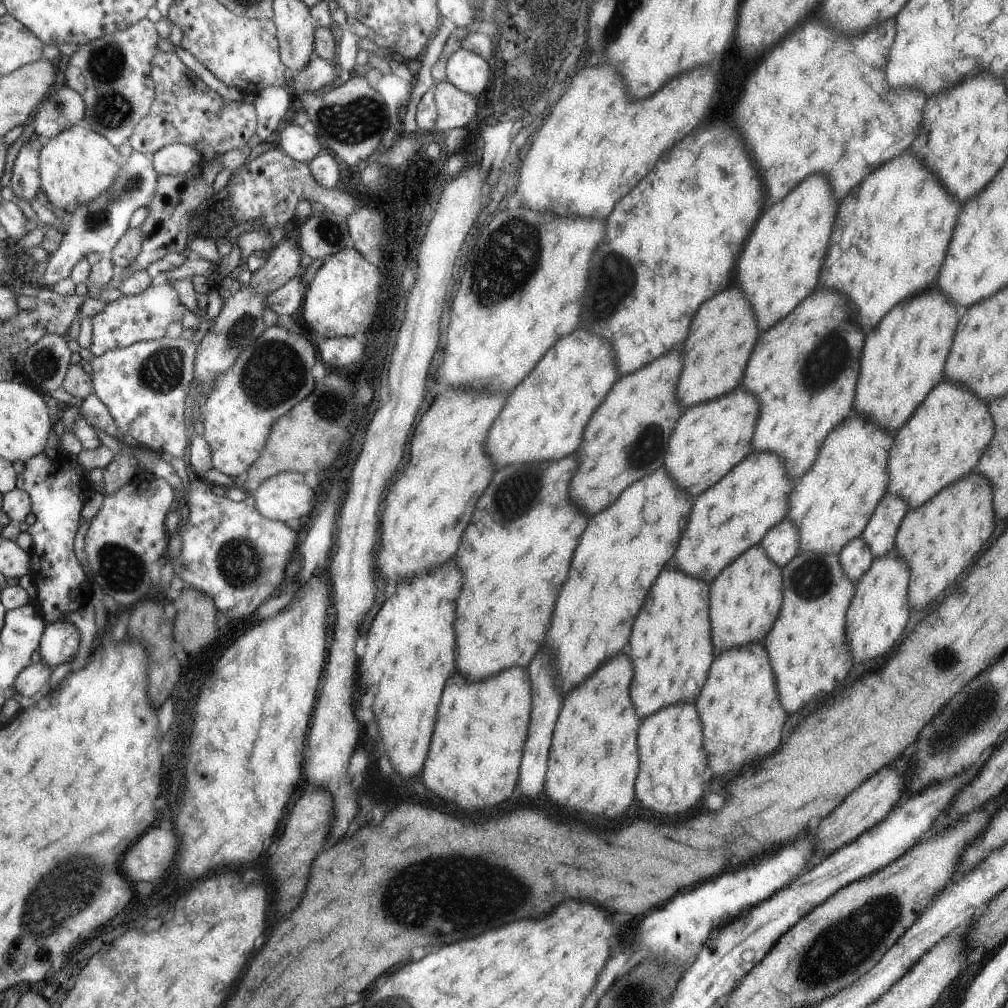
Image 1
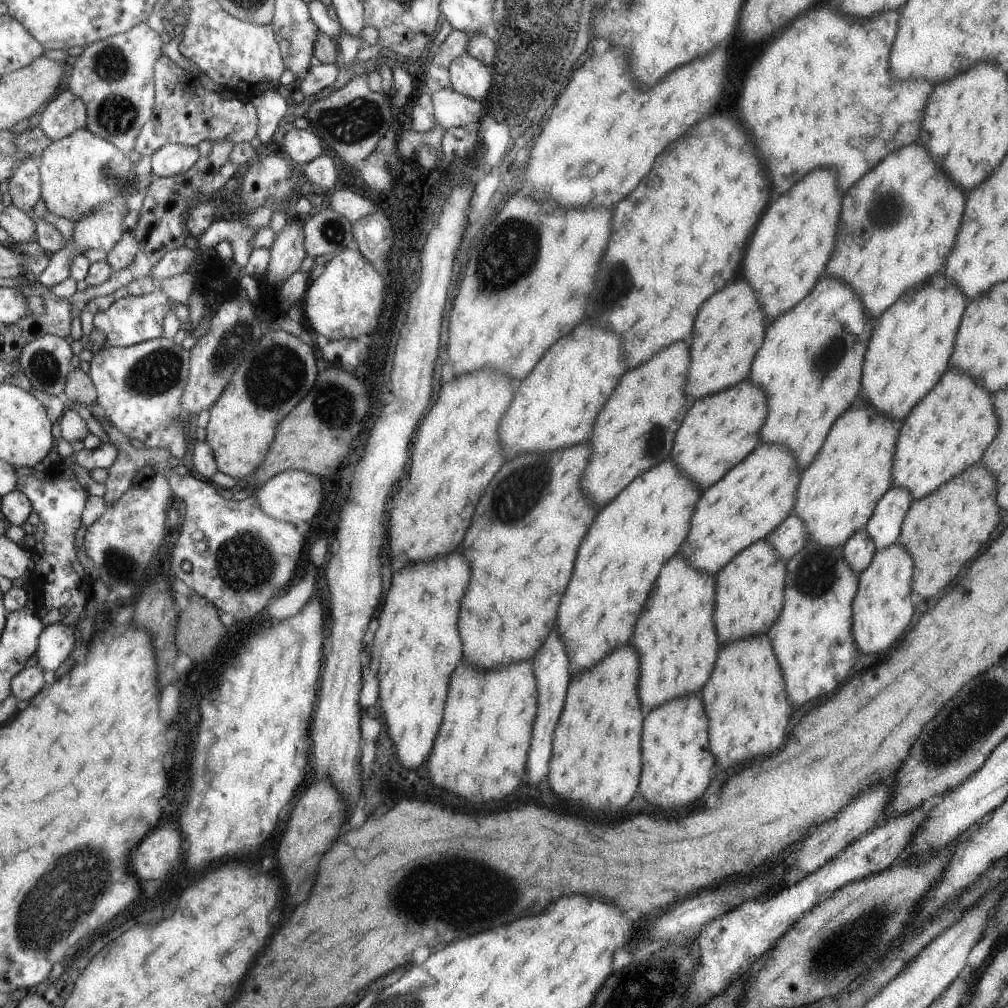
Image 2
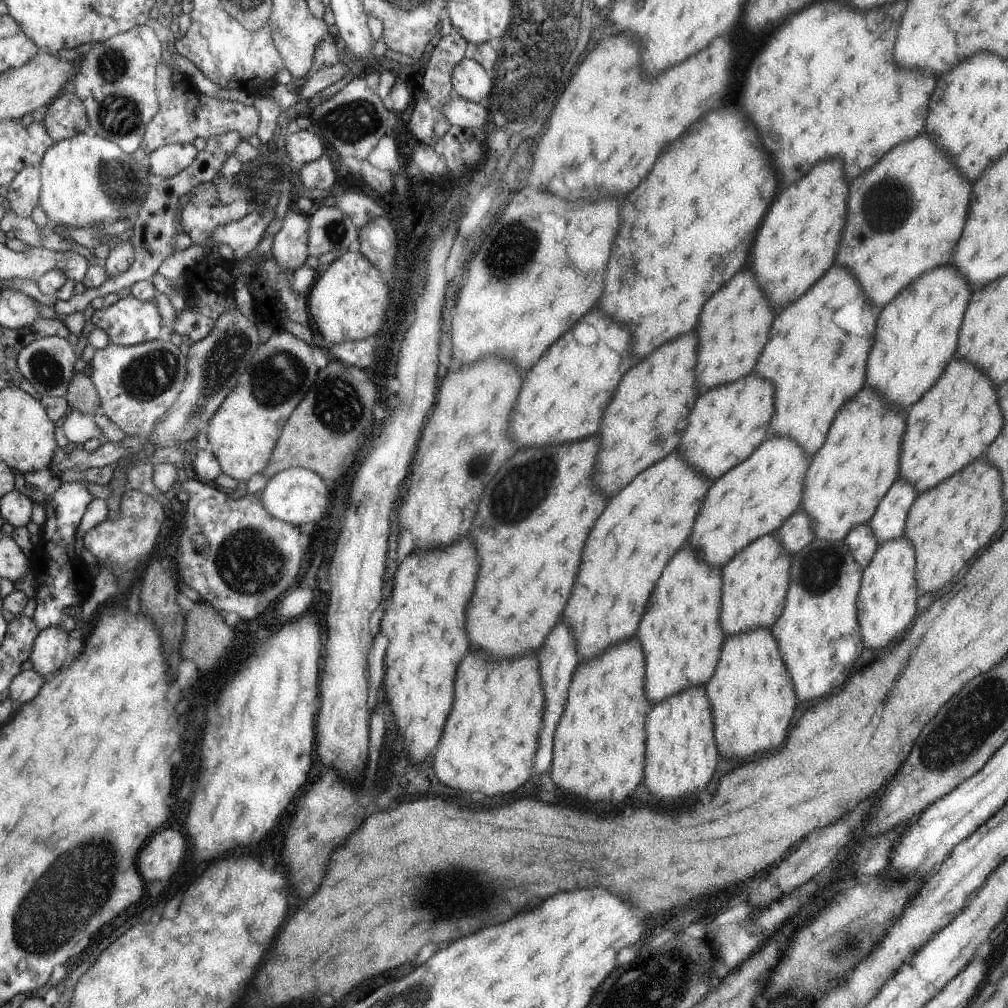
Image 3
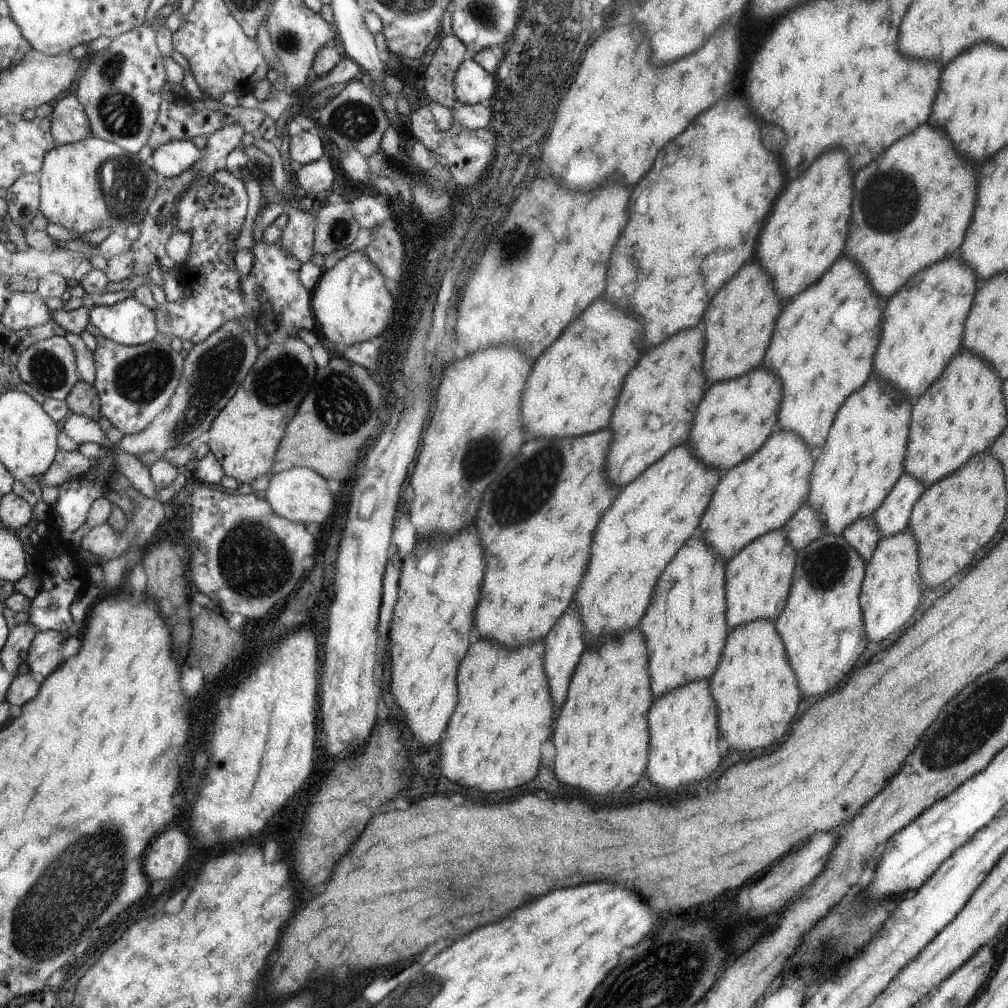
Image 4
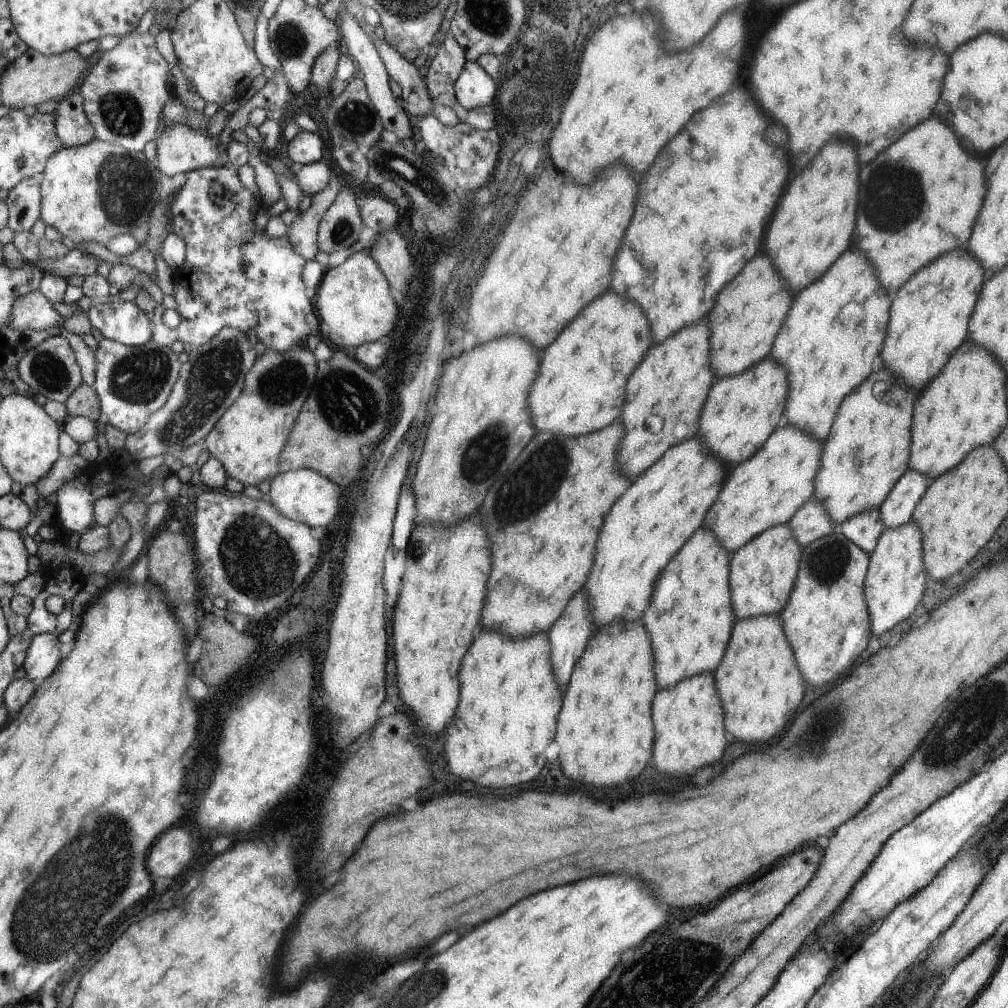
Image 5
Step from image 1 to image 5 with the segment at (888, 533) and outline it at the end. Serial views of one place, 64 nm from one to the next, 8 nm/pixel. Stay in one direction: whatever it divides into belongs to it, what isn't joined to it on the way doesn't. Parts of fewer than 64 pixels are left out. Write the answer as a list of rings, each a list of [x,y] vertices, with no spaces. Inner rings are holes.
[[[907,470],[878,506],[884,528],[895,528],[911,520],[917,502],[920,502],[923,492],[927,492],[928,488],[927,476]]]

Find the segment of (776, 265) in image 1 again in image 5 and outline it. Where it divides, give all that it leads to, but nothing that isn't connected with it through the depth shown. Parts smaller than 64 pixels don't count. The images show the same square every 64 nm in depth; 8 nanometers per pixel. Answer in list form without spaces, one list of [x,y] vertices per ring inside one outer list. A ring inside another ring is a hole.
[[[831,140],[831,144],[827,144],[819,156],[813,156],[811,164],[791,180],[791,188],[787,188],[787,196],[783,196],[779,212],[775,212],[775,224],[771,224],[771,232],[767,232],[767,244],[763,244],[767,256],[775,256],[775,264],[779,264],[777,270],[787,276],[786,282],[791,280],[791,294],[819,280],[839,254],[849,248],[855,226],[853,206],[857,208],[857,172],[855,150],[849,144]]]

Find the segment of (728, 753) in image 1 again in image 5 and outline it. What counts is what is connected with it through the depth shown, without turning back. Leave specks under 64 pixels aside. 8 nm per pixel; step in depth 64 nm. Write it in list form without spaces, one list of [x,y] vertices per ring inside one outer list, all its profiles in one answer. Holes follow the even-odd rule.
[[[755,616],[735,622],[731,648],[723,656],[723,664],[715,670],[723,704],[727,704],[727,734],[749,744],[767,742],[791,720],[797,704],[803,698],[803,678],[795,666],[791,646],[781,630],[777,616]]]

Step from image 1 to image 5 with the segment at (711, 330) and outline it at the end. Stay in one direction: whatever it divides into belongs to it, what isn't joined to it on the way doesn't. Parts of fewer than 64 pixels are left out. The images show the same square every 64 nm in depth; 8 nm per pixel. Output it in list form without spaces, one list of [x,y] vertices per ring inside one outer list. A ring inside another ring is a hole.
[[[761,254],[755,256],[755,260],[751,260],[751,264],[747,264],[747,268],[727,284],[727,288],[723,288],[723,296],[719,296],[719,304],[715,304],[715,312],[707,314],[707,320],[715,324],[715,336],[711,336],[715,356],[711,356],[711,364],[715,364],[715,372],[719,372],[719,376],[741,372],[767,356],[779,326],[791,308],[789,302],[793,300],[785,282],[775,272],[769,258]]]

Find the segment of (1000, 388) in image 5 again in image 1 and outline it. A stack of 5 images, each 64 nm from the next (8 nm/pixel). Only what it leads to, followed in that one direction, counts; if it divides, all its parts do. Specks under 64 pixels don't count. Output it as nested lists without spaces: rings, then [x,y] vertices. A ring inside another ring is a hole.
[[[942,379],[935,392],[931,392],[927,400],[923,399],[923,404],[919,404],[914,414],[893,434],[894,440],[888,452],[887,493],[903,496],[903,500],[907,500],[911,508],[923,504],[949,482],[971,472],[979,456],[983,454],[985,444],[989,444],[991,436],[993,436],[993,422],[986,402],[973,396],[963,385],[957,386],[947,379]]]

